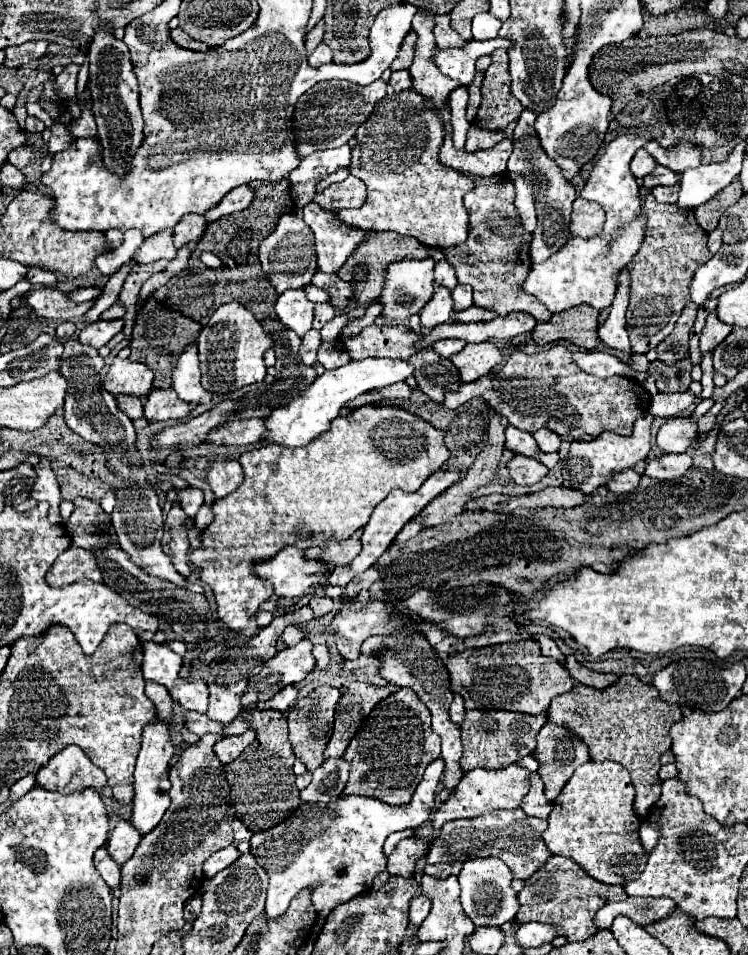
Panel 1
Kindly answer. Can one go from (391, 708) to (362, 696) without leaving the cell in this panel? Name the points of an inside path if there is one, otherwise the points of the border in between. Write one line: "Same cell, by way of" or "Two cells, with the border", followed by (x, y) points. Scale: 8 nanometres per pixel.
Two cells, with the border (346, 749), (353, 736), (362, 726), (363, 720), (367, 719), (373, 708), (380, 704), (381, 700), (386, 700), (397, 688)

